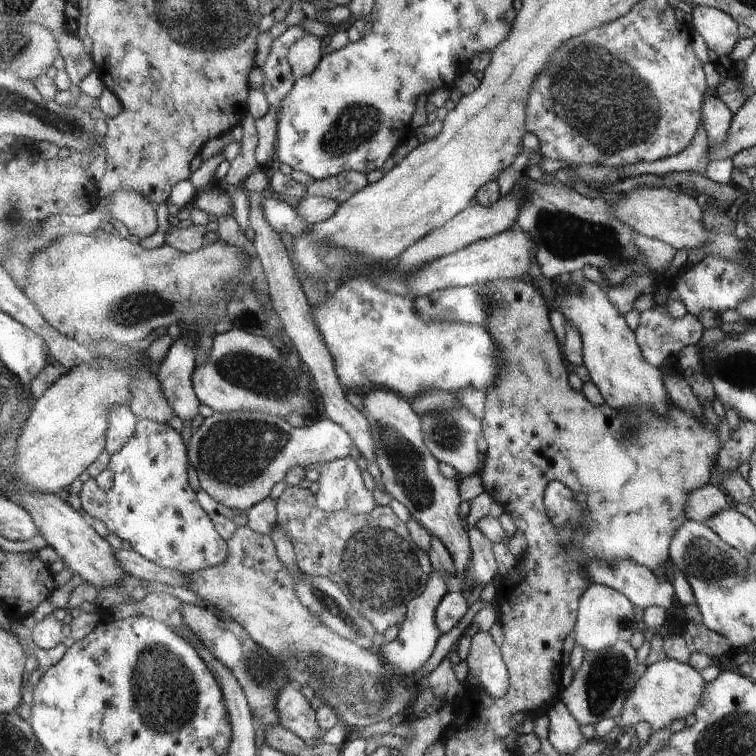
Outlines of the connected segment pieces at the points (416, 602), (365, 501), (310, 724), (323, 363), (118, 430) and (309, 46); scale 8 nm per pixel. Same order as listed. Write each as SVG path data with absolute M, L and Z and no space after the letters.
M436 572L432 574L428 583L427 590L422 592L420 596L411 600L407 606L407 616L404 624L400 626L398 636L393 642L382 644L382 651L379 654L386 660L386 664L390 664L396 672L400 672L402 676L413 676L413 674L430 658L434 647L438 644L441 632L439 625L436 624L436 609L444 596L448 594L448 580L453 575L448 572Z
M350 455L325 462L317 469L320 489L315 494L315 502L324 512L364 514L375 510L376 500L364 488L360 468Z
M292 683L286 684L276 696L275 707L280 724L294 732L300 740L309 745L322 740L324 733L317 723L316 711L300 688Z
M256 168L250 171L242 186L246 186L246 190L248 190L247 195L250 203L249 226L255 232L252 242L256 248L256 256L258 256L258 260L262 264L264 276L266 276L267 294L270 298L270 304L272 304L276 316L280 316L284 332L286 332L288 338L292 340L297 348L300 358L298 364L302 368L309 369L313 379L312 386L318 389L318 394L322 396L326 416L342 426L342 428L347 429L348 436L352 437L352 442L360 450L361 456L366 458L366 460L370 460L370 462L374 462L376 460L376 452L374 452L374 443L368 419L362 411L356 409L346 399L340 380L336 376L336 370L334 370L334 360L330 358L330 354L326 350L326 344L324 344L324 338L322 338L318 326L314 324L312 307L307 301L309 291L305 290L302 286L302 281L296 276L294 266L290 262L288 251L284 243L282 243L279 233L272 228L271 224L264 220L264 208L260 206L260 200L267 195L268 182L266 174Z
M112 406L112 420L108 430L108 452L115 455L122 448L126 448L132 436L136 434L140 424L139 417L132 410L131 406Z
M310 33L294 43L287 56L296 79L310 76L322 57L322 40Z

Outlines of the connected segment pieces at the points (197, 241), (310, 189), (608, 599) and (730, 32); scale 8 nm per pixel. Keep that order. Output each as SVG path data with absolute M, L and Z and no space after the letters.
M192 224L187 228L171 225L169 229L166 233L166 242L185 253L196 252L212 242L226 244L218 238L218 232L209 231L204 225Z
M348 170L348 172L342 172L340 176L334 176L334 178L311 180L307 184L307 195L318 195L330 198L334 202L344 202L368 184L366 175Z
M591 583L579 600L579 610L576 615L576 626L572 630L575 646L584 648L583 652L606 651L616 642L630 642L632 634L638 630L634 606L629 597L610 586Z
M693 6L691 23L716 56L728 56L738 42L738 24L717 8Z

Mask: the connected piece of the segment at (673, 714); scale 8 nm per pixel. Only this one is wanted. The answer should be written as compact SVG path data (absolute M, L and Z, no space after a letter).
M668 657L656 661L647 665L646 671L636 681L632 692L628 693L623 709L616 719L616 725L624 731L638 722L648 722L652 733L668 727L674 720L684 719L694 714L696 708L700 708L700 698L706 686L703 676L695 668L688 666L688 663L674 662Z

